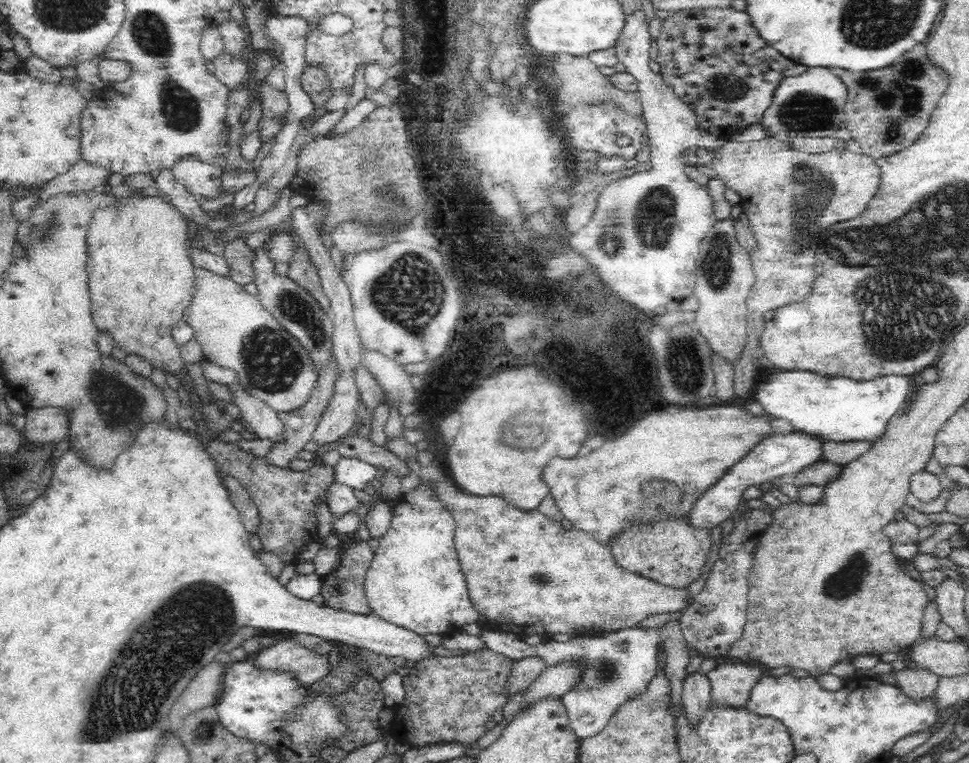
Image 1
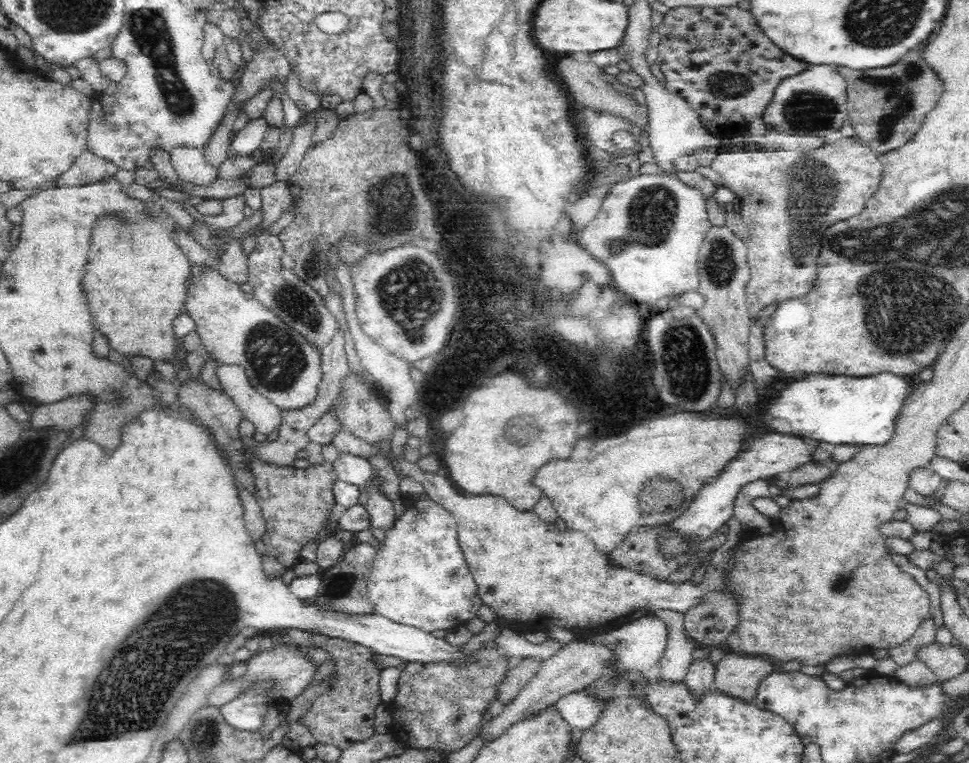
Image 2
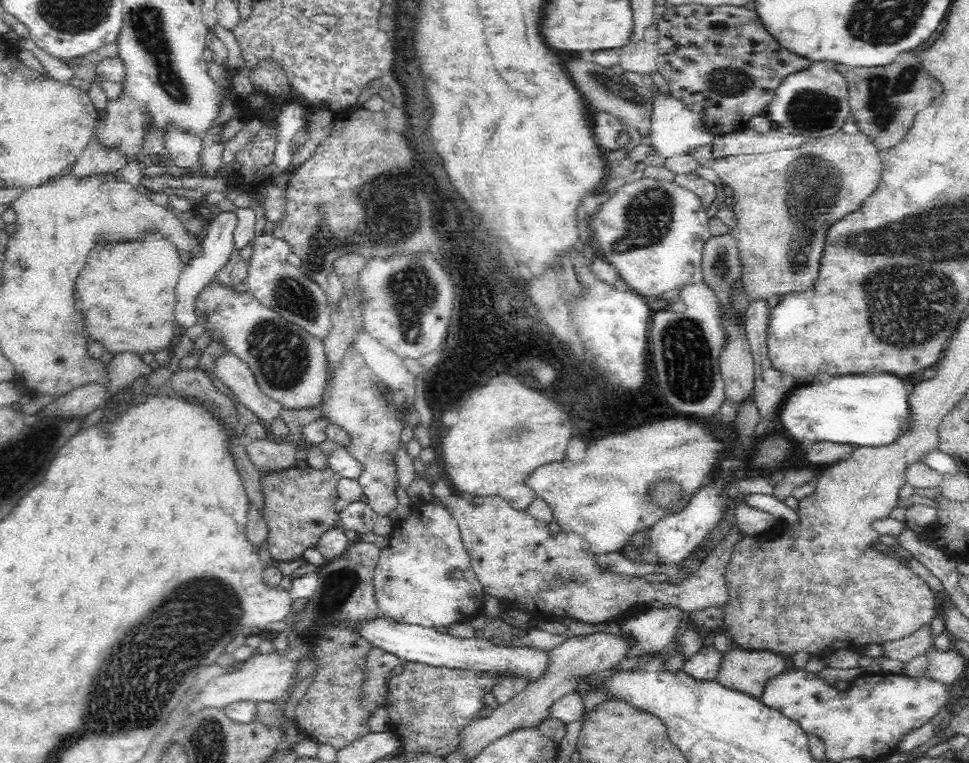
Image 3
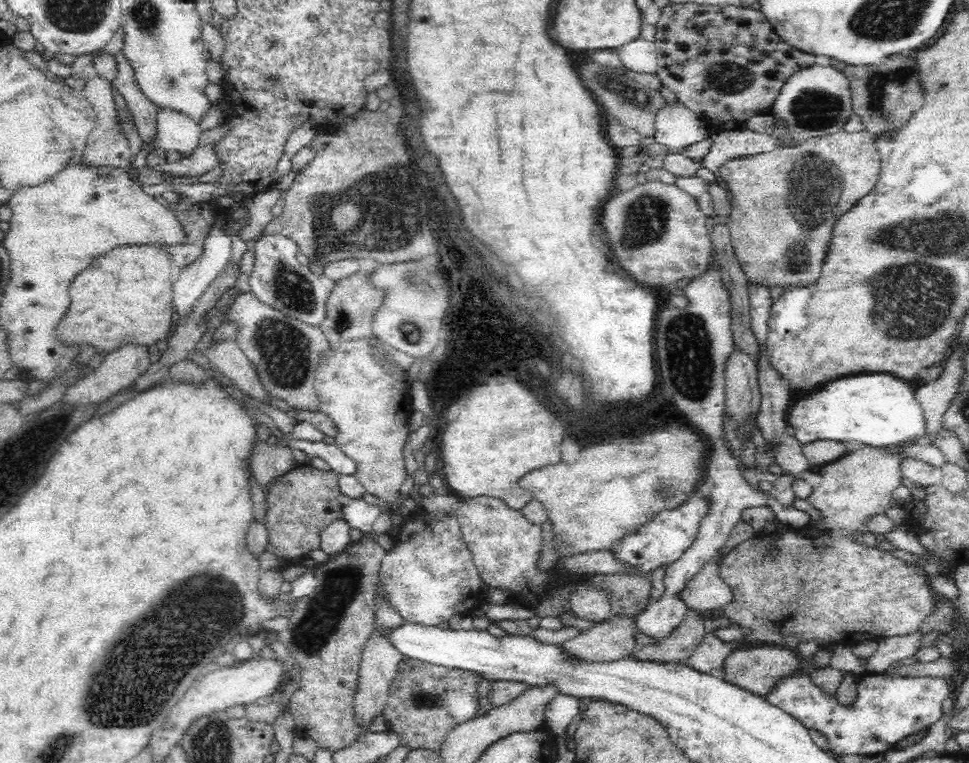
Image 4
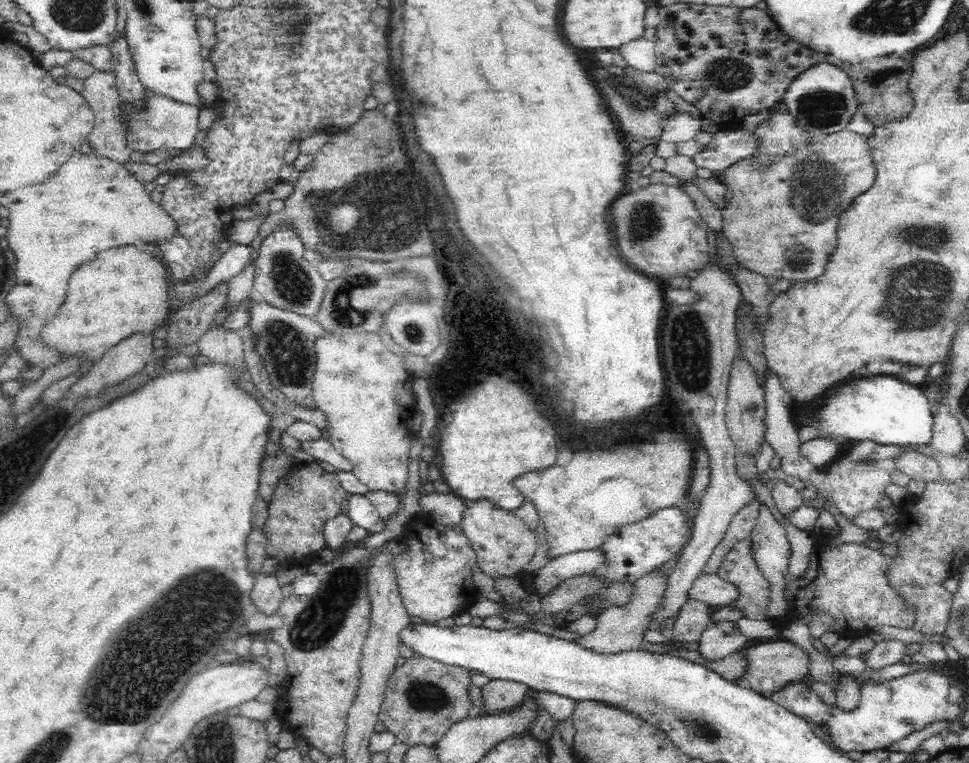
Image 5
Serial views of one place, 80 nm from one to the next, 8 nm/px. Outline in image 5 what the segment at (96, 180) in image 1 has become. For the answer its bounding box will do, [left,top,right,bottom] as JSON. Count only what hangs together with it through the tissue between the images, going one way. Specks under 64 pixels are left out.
[82,69,133,164]

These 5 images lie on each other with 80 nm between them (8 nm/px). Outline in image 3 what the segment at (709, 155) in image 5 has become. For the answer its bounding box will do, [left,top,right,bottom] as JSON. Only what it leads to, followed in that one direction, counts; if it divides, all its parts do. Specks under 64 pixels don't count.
[712,128,806,160]

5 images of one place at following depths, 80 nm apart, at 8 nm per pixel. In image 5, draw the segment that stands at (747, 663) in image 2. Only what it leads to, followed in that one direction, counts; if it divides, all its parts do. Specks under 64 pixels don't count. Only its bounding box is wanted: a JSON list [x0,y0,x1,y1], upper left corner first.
[742,637,810,698]

